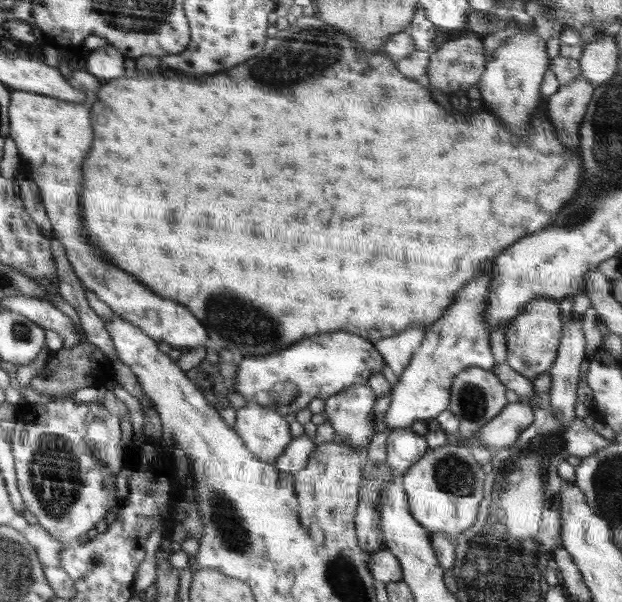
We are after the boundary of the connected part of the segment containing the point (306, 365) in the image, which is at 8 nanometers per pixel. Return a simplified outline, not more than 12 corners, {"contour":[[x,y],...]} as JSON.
{"contour":[[319,334],[239,359],[234,389],[282,416],[381,372],[374,344]]}

